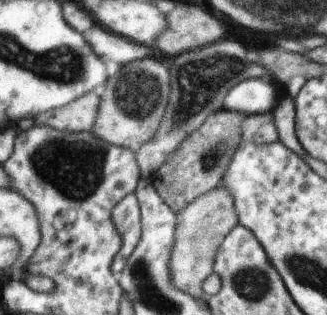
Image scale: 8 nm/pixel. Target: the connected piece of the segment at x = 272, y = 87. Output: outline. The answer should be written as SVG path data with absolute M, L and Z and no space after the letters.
M260 78L241 80L233 85L225 95L223 105L227 110L242 112L244 115L271 112L277 104L282 87L274 81Z

